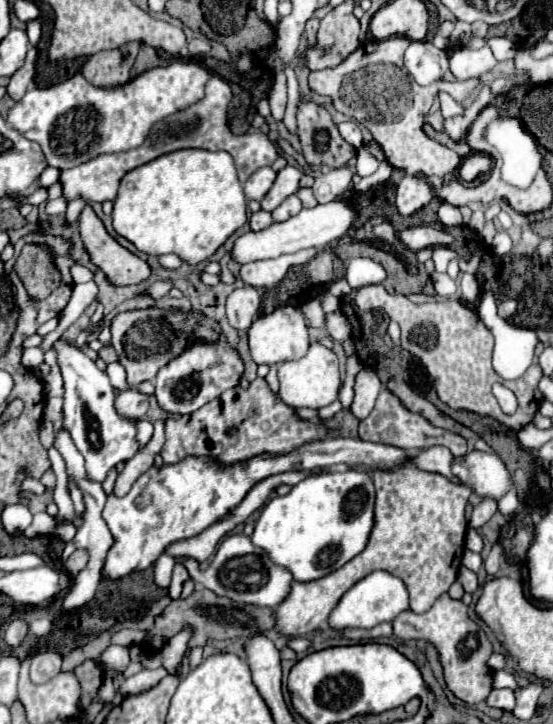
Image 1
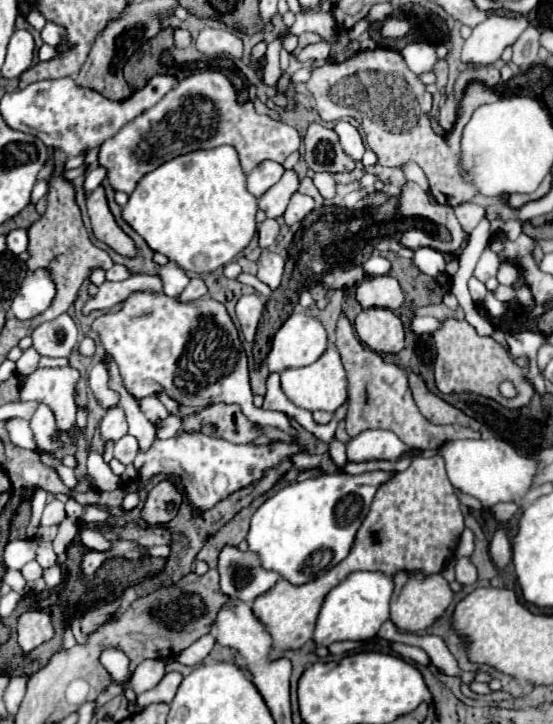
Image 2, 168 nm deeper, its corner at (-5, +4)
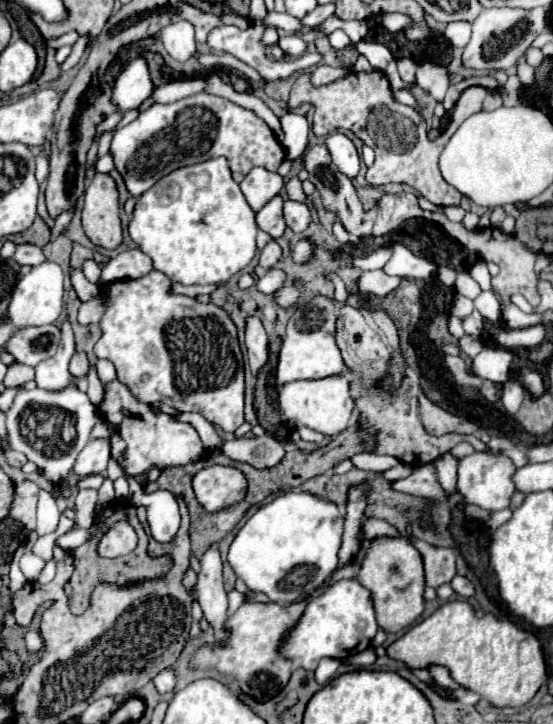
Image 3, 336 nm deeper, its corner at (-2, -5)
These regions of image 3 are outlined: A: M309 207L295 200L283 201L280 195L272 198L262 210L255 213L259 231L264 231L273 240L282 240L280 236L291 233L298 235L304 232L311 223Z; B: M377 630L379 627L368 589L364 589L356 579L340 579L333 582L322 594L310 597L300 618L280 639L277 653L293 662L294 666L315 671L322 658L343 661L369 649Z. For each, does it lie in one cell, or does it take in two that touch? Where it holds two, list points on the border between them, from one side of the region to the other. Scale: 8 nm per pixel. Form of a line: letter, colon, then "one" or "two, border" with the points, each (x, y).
A: two, border (283, 201), (282, 216), (288, 231)
B: one

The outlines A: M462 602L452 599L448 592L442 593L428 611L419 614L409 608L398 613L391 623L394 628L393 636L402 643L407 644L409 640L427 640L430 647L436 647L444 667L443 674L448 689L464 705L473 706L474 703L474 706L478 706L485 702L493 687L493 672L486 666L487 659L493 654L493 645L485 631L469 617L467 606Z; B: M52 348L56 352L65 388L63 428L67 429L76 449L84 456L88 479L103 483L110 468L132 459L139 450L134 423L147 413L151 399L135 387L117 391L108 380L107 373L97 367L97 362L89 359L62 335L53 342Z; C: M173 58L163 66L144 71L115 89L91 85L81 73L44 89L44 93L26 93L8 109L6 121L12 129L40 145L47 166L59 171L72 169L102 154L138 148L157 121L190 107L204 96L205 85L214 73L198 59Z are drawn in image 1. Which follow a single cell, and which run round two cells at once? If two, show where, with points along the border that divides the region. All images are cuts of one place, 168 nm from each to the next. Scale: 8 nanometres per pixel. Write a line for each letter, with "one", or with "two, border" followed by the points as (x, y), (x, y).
A: one
B: two, border (119, 391), (116, 394), (113, 406), (123, 417), (129, 417), (134, 420)
C: one

